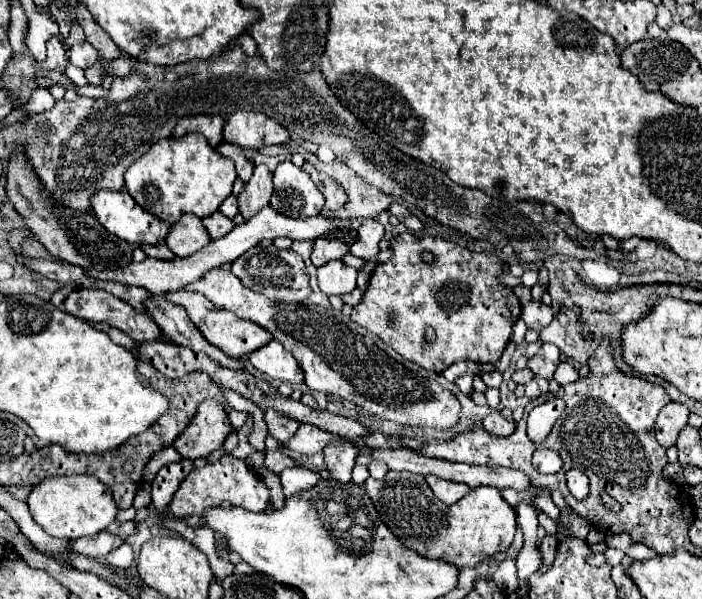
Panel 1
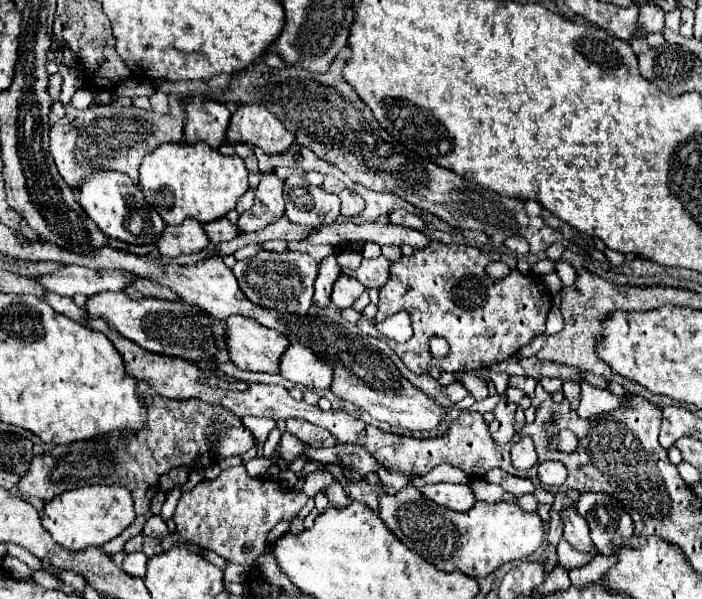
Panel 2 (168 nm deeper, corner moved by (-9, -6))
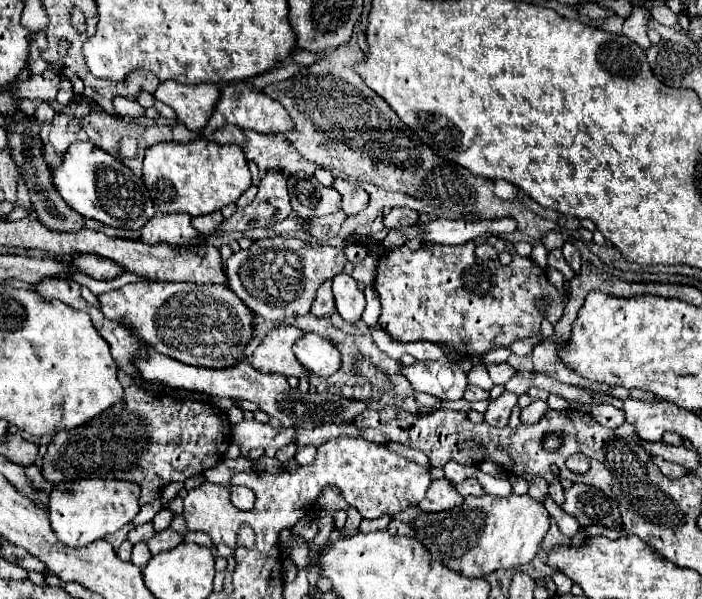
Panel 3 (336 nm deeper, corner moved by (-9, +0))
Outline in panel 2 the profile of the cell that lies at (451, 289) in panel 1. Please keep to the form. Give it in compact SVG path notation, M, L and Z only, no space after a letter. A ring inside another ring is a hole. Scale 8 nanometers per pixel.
M433 240L427 248L415 250L413 256L403 256L399 262L391 264L389 280L379 290L379 312L375 322L383 322L399 310L405 310L411 318L413 336L407 342L387 340L365 318L361 318L357 326L363 334L387 342L415 374L425 374L431 366L439 366L453 374L471 372L507 360L535 336L545 334L545 320L551 310L551 292L541 284L539 276L535 280L531 274L521 274L513 256L505 258L509 258L511 274L495 280L485 272L485 268L493 260L503 260L503 254ZM429 336L443 336L447 340L449 354L445 358L431 356Z

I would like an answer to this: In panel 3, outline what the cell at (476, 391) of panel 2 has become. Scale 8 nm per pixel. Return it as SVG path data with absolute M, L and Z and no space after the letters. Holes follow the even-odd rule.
M469 384L467 390L465 390L465 396L463 396L463 398L469 400L469 402L475 402L475 400L487 400L487 398L489 398L489 392L483 390L483 388L479 388L479 386Z

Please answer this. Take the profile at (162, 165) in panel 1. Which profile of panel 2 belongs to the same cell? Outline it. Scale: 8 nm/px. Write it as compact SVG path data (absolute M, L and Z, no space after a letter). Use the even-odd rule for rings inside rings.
M203 142L161 144L145 156L139 172L139 184L145 200L169 226L177 226L185 218L195 218L201 224L223 218L249 190L249 172L243 160L239 156L223 156Z

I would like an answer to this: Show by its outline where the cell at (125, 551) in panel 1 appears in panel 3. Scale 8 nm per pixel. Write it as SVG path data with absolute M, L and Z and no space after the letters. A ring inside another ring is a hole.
M139 542L139 544L133 546L133 552L131 552L131 564L137 564L137 566L143 568L143 566L147 564L149 558L151 558L151 554L149 554L149 548L147 548L145 542Z

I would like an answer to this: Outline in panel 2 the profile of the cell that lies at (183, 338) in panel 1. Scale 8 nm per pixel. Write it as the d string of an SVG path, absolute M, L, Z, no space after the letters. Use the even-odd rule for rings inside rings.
M139 278L137 282L133 282L133 286L129 286L125 290L125 294L129 298L163 298L163 300L175 300L175 298L179 298L177 294L173 294L173 290L167 290L159 282L145 280L145 278Z

